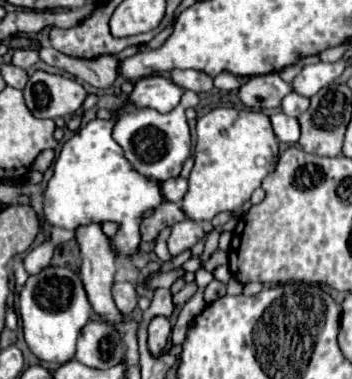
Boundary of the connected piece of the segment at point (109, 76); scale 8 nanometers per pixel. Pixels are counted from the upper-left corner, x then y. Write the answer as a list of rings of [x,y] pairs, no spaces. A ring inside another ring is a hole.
[[[130,46],[123,50],[119,55],[99,56],[93,60],[79,60],[79,58],[71,58],[65,56],[61,52],[57,52],[55,48],[41,48],[39,56],[45,64],[49,66],[57,66],[67,70],[69,74],[73,74],[75,78],[89,82],[91,86],[99,88],[99,90],[107,90],[115,84],[117,80],[117,63],[127,57],[133,56],[138,53],[140,46]]]

